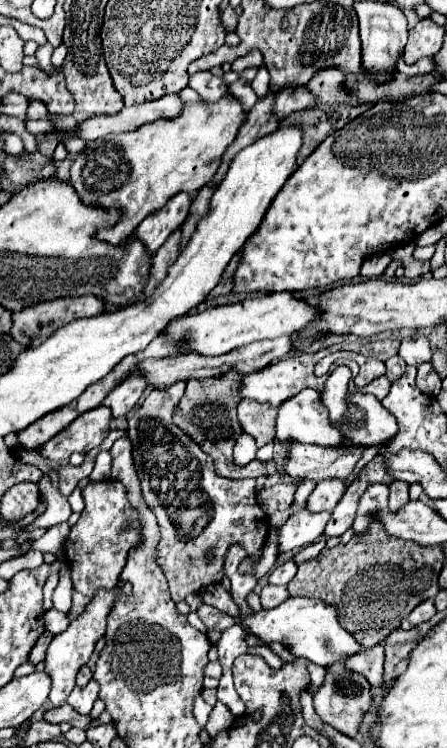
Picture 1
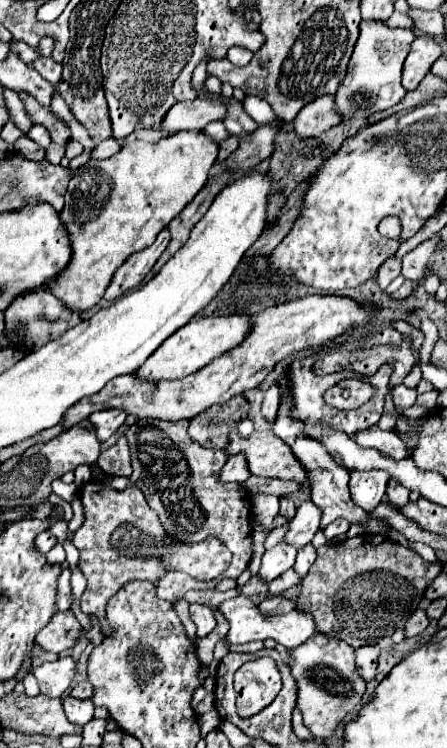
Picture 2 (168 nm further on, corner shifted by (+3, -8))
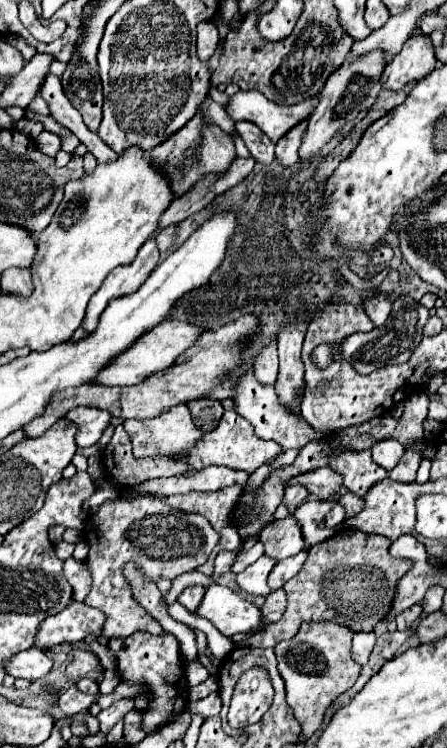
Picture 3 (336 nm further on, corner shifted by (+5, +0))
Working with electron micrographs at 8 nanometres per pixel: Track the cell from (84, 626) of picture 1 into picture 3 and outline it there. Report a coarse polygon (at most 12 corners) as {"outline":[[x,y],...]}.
{"outline":[[43,651],[13,655],[5,671],[15,679],[45,679],[53,661]]}

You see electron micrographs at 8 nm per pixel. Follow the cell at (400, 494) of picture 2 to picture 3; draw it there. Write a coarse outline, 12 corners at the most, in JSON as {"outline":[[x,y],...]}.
{"outline":[[405,451],[389,477],[401,483],[415,481],[421,451]]}

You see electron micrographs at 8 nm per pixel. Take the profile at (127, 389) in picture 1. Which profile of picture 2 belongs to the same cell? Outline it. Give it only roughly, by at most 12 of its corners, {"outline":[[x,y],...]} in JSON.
{"outline":[[119,409],[97,411],[89,421],[99,441],[109,439],[127,419]]}

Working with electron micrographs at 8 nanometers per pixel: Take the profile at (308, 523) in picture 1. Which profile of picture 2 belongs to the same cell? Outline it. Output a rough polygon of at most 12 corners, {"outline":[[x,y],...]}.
{"outline":[[279,541],[265,551],[259,577],[273,581],[293,567],[297,549]]}

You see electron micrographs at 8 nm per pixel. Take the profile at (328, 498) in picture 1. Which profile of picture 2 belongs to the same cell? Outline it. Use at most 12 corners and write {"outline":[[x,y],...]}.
{"outline":[[309,499],[297,507],[285,541],[303,547],[319,531],[321,511]]}

